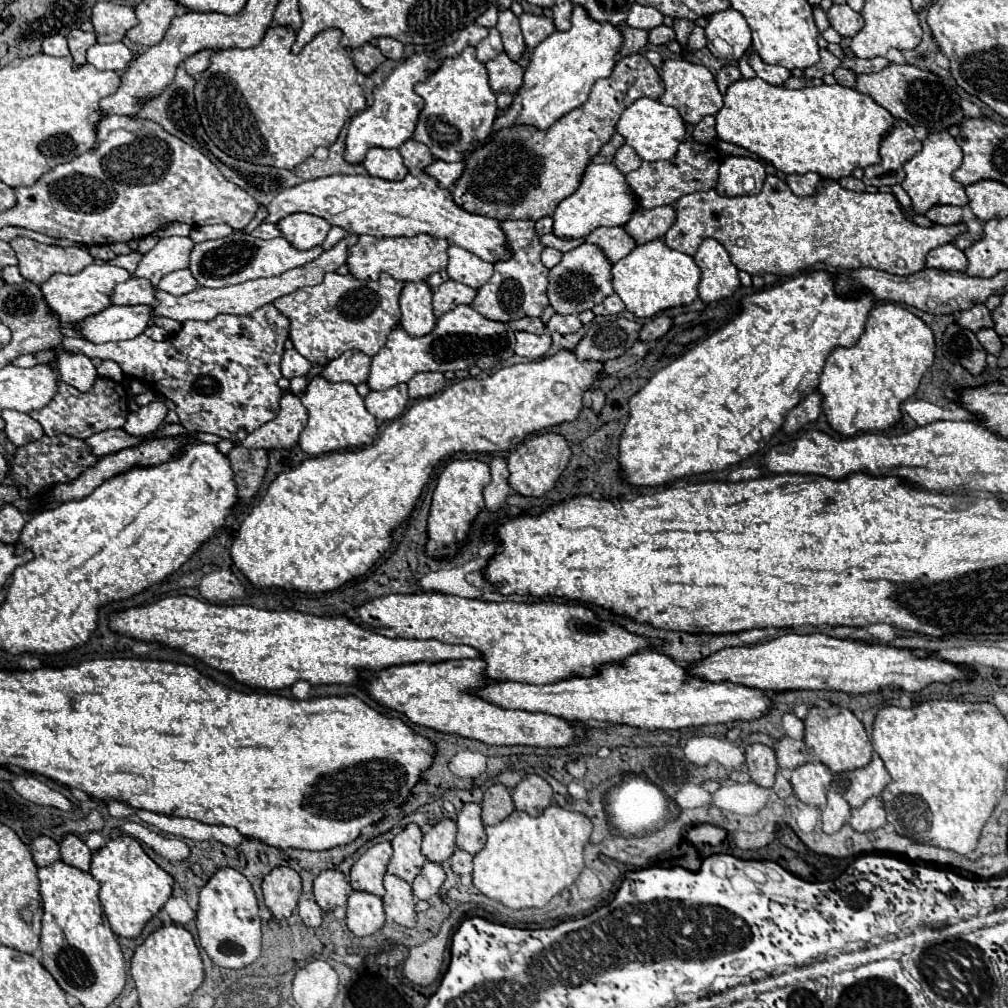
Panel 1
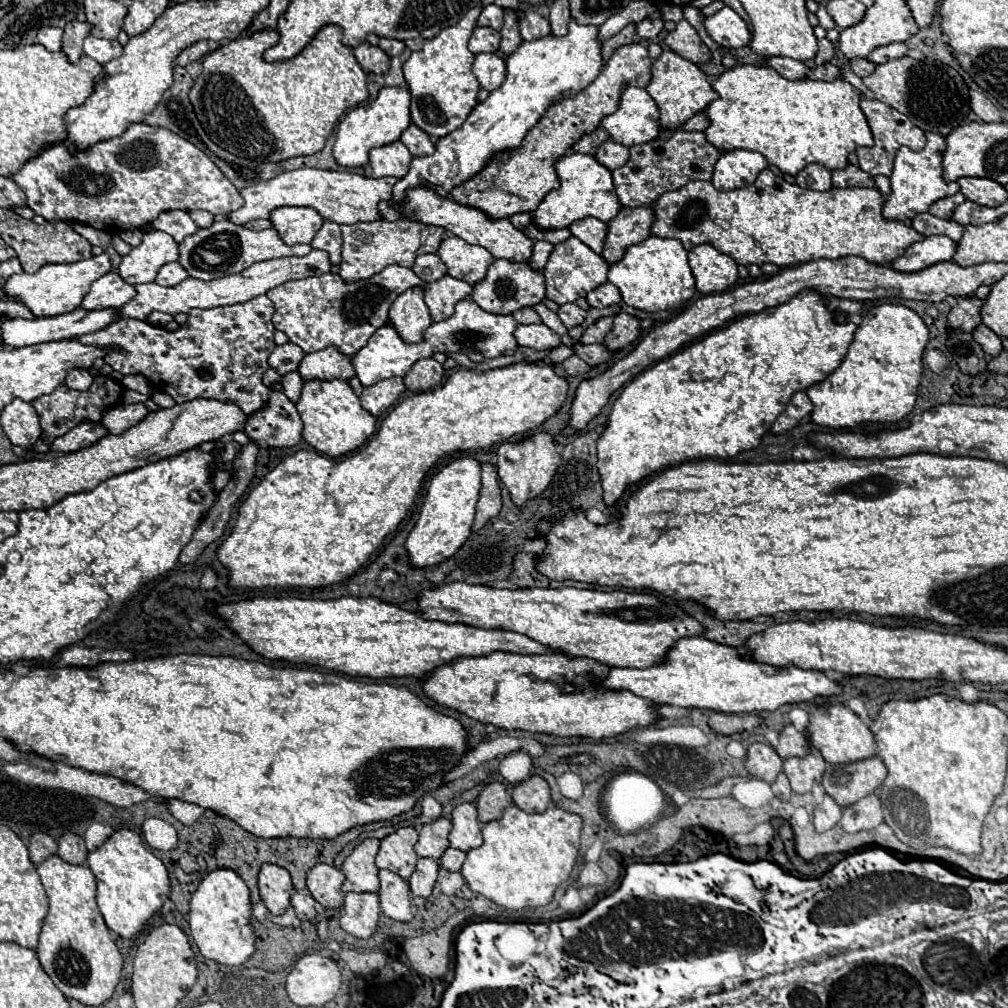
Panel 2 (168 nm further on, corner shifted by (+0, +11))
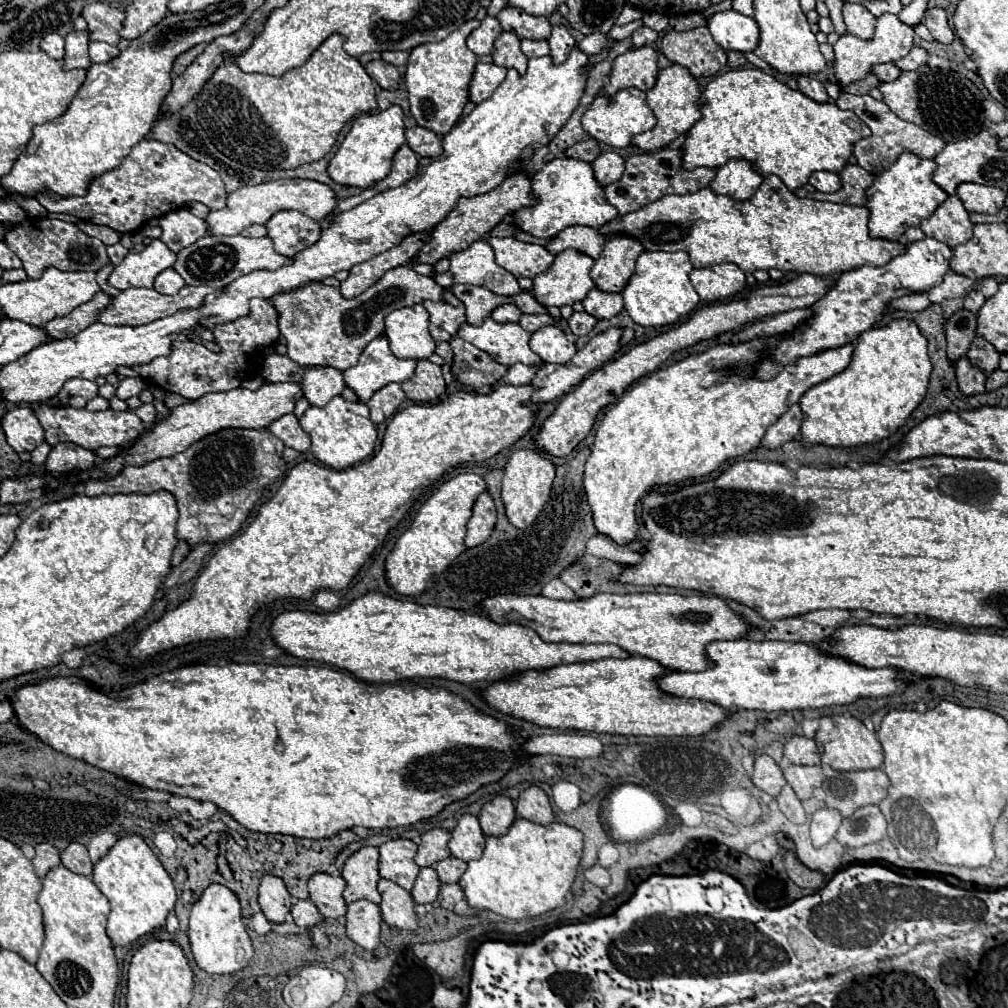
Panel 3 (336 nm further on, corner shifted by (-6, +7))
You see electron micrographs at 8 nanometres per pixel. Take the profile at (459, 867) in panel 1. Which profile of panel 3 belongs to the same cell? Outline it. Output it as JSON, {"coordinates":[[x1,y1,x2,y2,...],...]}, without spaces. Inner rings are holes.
{"coordinates":[[449,856,437,864,437,874,439,874,439,880,443,884,451,884,451,882,457,882,461,878,465,868,467,868,467,864,463,860]]}

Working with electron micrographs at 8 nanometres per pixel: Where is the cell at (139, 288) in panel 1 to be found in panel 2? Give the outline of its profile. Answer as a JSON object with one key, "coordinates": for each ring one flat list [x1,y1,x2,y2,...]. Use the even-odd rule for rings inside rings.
{"coordinates":[[117,272,103,274,99,280,93,282,91,292,83,298,83,310,103,310,103,308,121,308,125,302,133,298,133,286,121,282]]}

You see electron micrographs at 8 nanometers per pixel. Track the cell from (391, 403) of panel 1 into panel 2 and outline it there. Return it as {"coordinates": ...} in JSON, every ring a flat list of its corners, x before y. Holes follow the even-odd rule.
{"coordinates":[[395,376,395,378,387,378,387,380,381,380,369,388,363,388,363,394,359,396,361,398,361,404,363,408,371,414,371,416,379,416,383,414,385,410,389,410,397,400,399,396,405,392,405,386,403,386,403,378]]}

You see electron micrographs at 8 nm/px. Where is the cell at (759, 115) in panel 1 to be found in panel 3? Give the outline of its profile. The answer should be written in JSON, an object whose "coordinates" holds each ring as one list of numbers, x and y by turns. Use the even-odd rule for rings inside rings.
{"coordinates":[[737,68,713,78,703,90,701,100,705,102,705,106,701,108,703,118,689,130,683,144,683,168,687,170,693,170,697,166,719,168,733,158,745,158,755,162,757,172,761,172,763,176,775,174,785,182,789,190,797,190,809,182,809,176,815,170,829,170,839,174,847,164,855,142,871,134,871,130,867,130,867,124,853,110,839,110,833,100,819,104,759,68]]}

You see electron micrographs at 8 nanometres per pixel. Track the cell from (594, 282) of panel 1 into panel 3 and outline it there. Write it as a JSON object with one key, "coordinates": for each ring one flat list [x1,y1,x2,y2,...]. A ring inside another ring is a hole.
{"coordinates":[[563,250,555,256,547,272,533,278,533,296,543,306,573,306,595,288,589,276,595,260,579,250]]}

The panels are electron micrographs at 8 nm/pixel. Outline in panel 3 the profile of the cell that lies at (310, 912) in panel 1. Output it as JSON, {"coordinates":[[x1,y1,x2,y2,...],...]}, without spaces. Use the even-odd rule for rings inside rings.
{"coordinates":[[309,898,307,900,295,900,295,904,291,908,291,916,293,916,293,922,301,928,311,928,321,920,317,906]]}

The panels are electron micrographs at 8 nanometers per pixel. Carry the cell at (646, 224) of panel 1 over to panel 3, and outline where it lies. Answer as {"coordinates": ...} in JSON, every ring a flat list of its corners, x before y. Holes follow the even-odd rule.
{"coordinates":[[611,234,601,256,591,268,591,278,599,290,621,292,635,270,635,260,643,252,643,244,627,234]]}

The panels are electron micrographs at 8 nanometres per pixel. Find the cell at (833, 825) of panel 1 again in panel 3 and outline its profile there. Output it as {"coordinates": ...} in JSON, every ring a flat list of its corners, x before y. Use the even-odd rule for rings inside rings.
{"coordinates":[[821,808,811,816,811,840,813,846,823,846,829,840,835,838,837,828,841,826,843,816,839,814,839,810,831,810,831,808]]}

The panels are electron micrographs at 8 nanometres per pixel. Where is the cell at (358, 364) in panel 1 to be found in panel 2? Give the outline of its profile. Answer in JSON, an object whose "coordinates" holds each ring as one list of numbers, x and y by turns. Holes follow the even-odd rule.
{"coordinates":[[329,346,319,352,307,354,299,364,301,378,307,380,349,380,355,376,355,370,351,366,351,358,341,354,337,348]]}

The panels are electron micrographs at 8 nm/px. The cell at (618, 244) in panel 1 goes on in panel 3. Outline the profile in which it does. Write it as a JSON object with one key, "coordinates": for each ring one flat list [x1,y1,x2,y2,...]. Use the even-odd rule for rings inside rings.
{"coordinates":[[569,226,565,230,561,230,549,244,547,250,551,254,559,254,567,248,575,248,581,250,583,254,591,256,591,258,599,258,599,254,603,252,607,238,603,238,603,234,599,234,597,228,591,226]]}

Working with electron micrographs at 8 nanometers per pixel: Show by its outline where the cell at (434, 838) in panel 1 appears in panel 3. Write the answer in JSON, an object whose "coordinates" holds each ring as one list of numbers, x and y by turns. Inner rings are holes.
{"coordinates":[[433,828,423,834,415,862,419,866,433,866,435,862,451,856,447,842,451,840,451,832,443,828]]}

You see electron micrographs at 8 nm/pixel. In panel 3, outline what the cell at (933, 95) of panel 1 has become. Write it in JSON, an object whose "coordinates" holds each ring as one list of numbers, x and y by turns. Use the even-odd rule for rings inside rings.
{"coordinates":[[921,66,919,70,901,72,901,76,891,82,881,82,879,90,883,94,883,102,899,118,917,124,919,128,943,138,945,142,971,138,985,124,981,92,969,78,965,78,965,76,959,78,959,72,955,72,955,70,945,72,939,68],[959,80,961,80,961,92,959,92]]}

